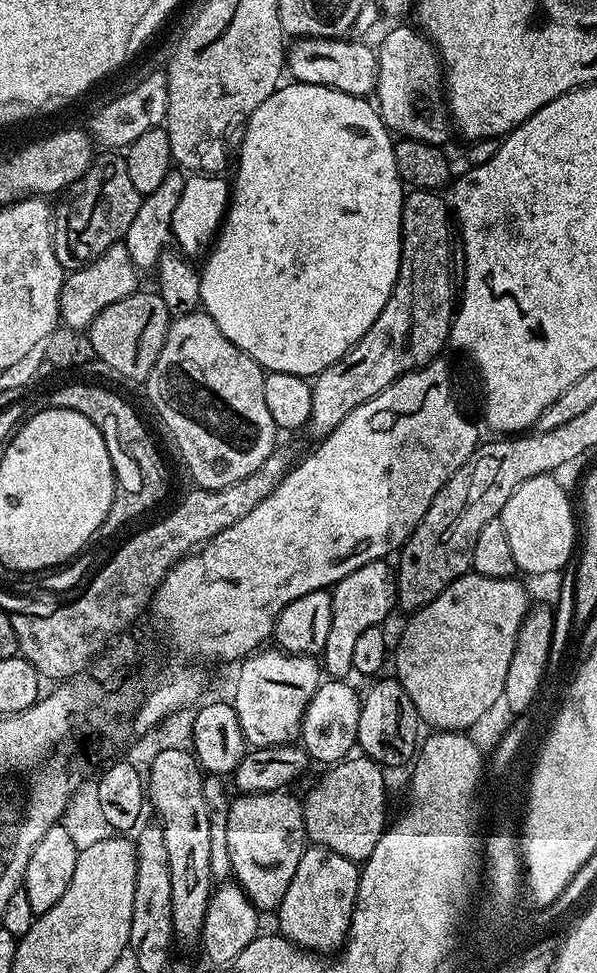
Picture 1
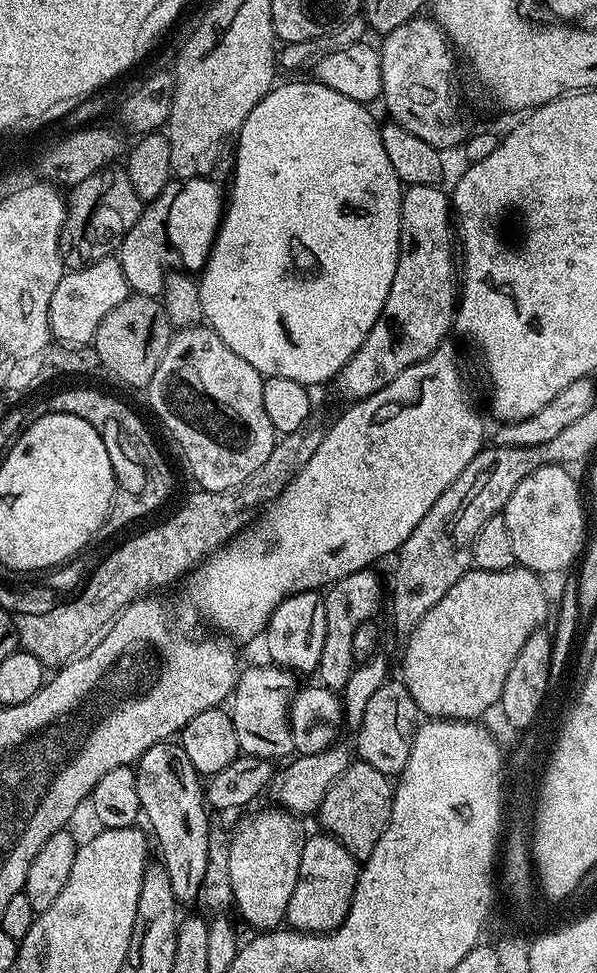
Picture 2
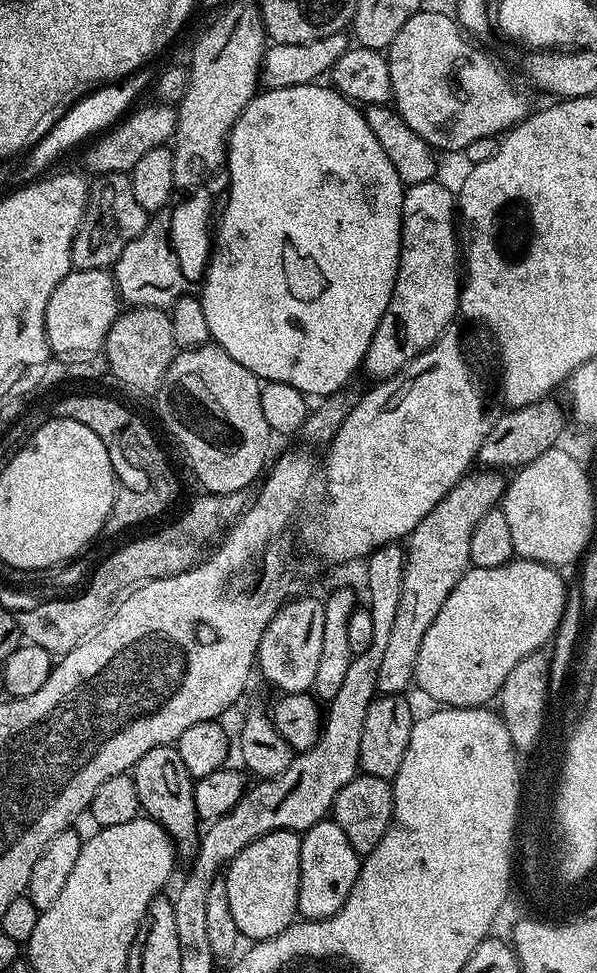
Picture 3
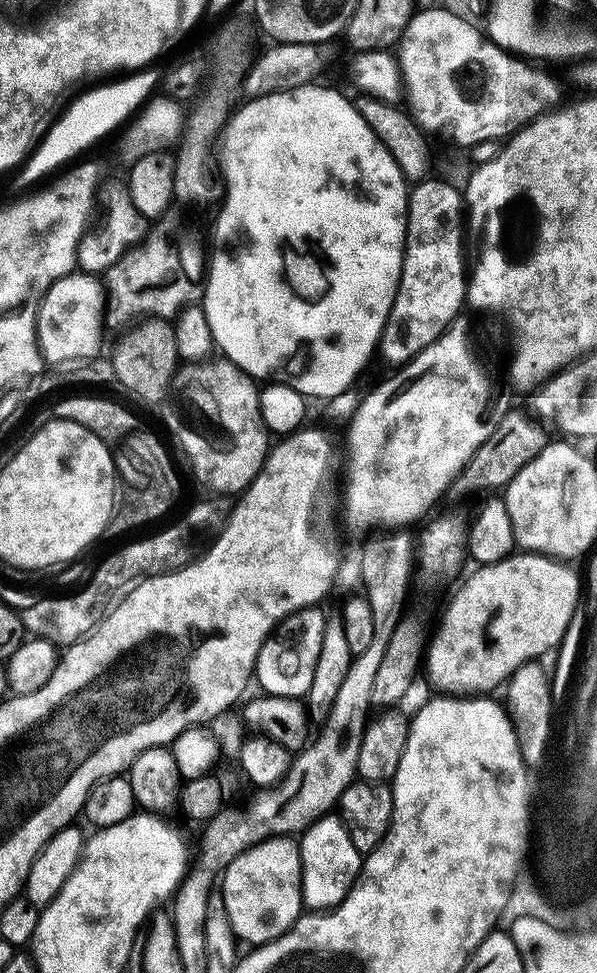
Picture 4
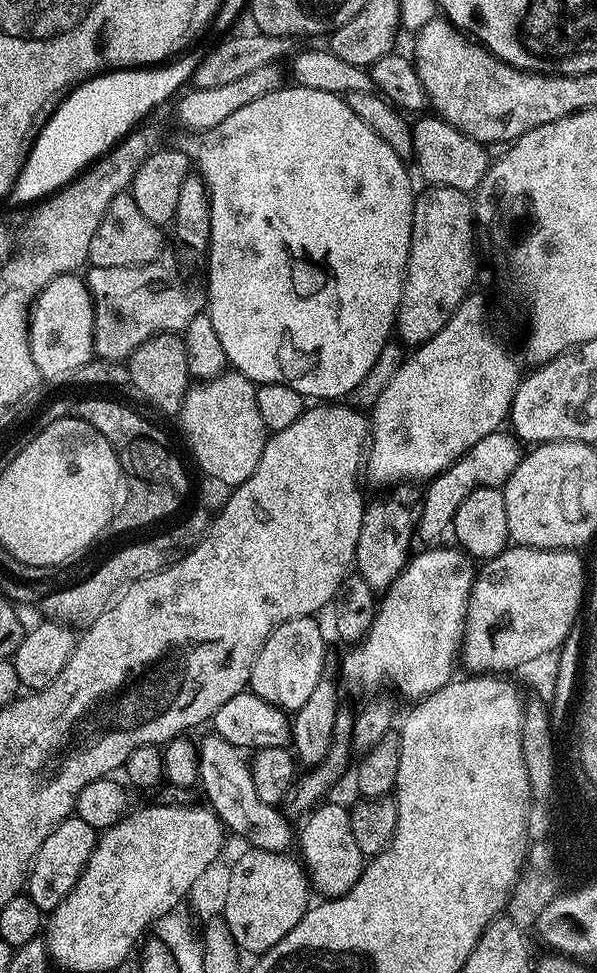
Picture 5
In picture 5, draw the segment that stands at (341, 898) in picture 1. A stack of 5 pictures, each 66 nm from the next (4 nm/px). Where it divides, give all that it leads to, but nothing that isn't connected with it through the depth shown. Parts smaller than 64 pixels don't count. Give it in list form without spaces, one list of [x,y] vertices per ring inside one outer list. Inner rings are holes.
[[[324,802],[311,813],[312,816],[298,832],[299,855],[306,869],[311,887],[321,892],[321,897],[335,898],[344,896],[355,886],[364,871],[366,857],[361,852],[358,842],[354,842],[352,818],[347,807]],[[304,855],[304,856],[303,856]]]

